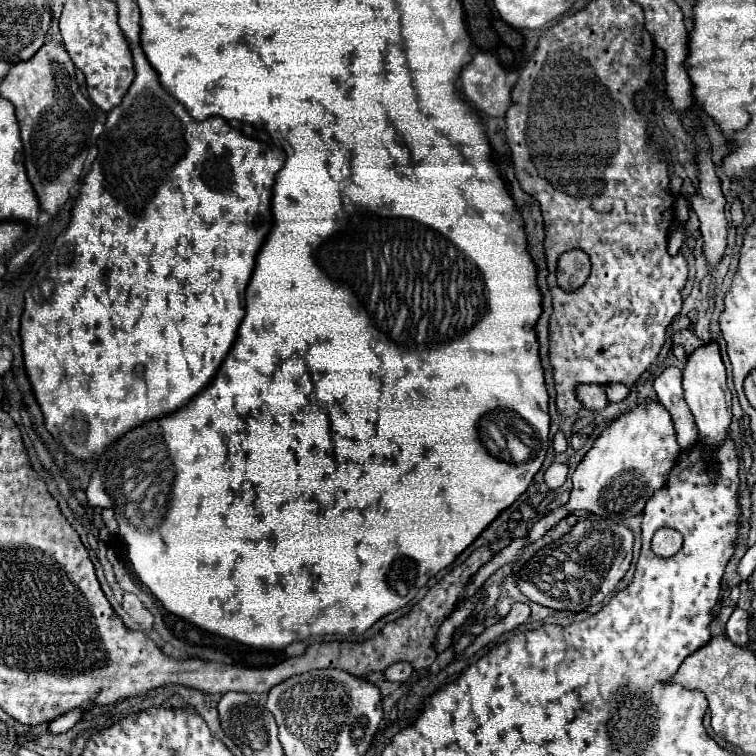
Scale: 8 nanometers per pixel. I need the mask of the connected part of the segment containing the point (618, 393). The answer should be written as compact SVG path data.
M621 383L607 385L605 390L609 402L620 402L629 394L629 389Z

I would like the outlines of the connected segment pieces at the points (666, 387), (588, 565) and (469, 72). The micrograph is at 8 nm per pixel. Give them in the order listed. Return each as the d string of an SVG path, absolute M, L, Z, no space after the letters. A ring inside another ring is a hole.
M666 367L654 379L654 391L674 421L678 445L682 449L690 449L694 445L694 437L698 437L698 429L694 429L694 415L682 395L682 371L678 367Z
M588 515L558 541L536 551L518 571L516 587L532 603L574 613L584 611L590 605L602 603L626 575L632 561L632 545L634 533L628 527Z
M479 51L474 61L462 69L460 81L466 99L474 103L478 111L490 117L504 117L514 103L506 77L507 70L494 54Z

